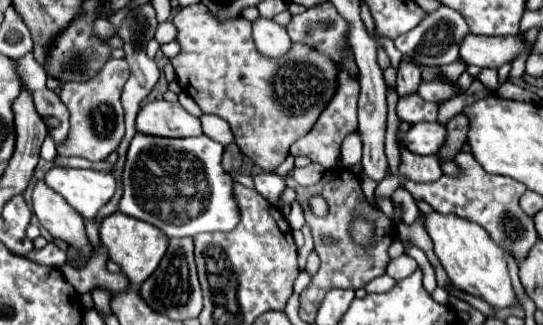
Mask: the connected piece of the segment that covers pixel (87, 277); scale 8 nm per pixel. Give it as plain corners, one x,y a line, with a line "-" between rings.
86,220
86,234
90,244
94,246
94,254
90,262
82,268
73,268
68,264
61,267
63,276
76,288
78,294
90,292
94,286
102,286
106,290
122,290
126,286
126,278
118,278
116,274
106,270
106,258
108,252
104,246
100,246
100,236
98,236
98,224
94,220

